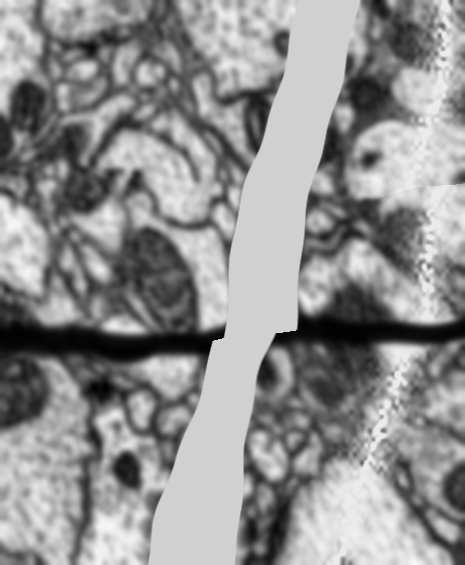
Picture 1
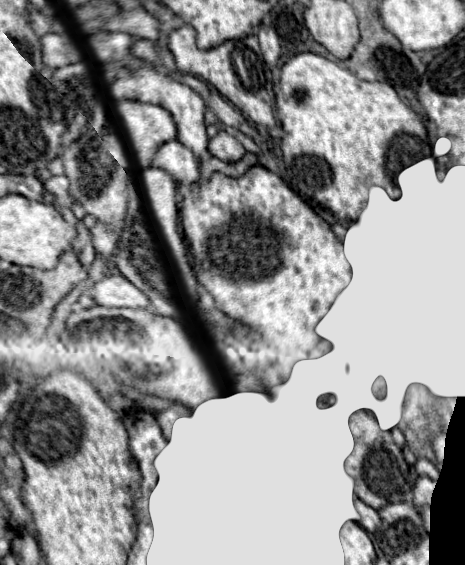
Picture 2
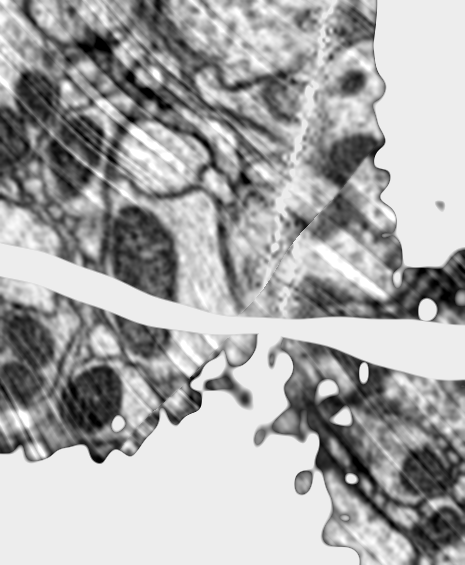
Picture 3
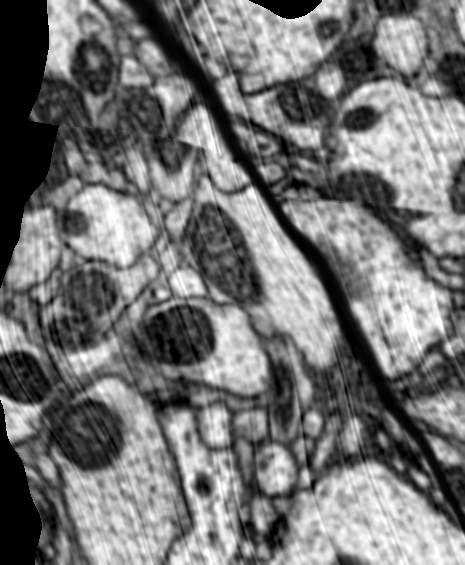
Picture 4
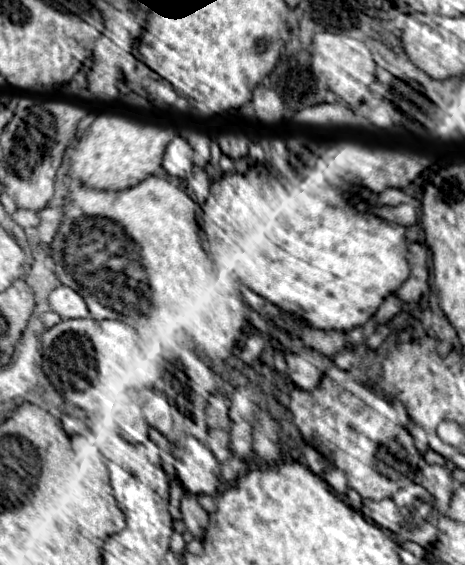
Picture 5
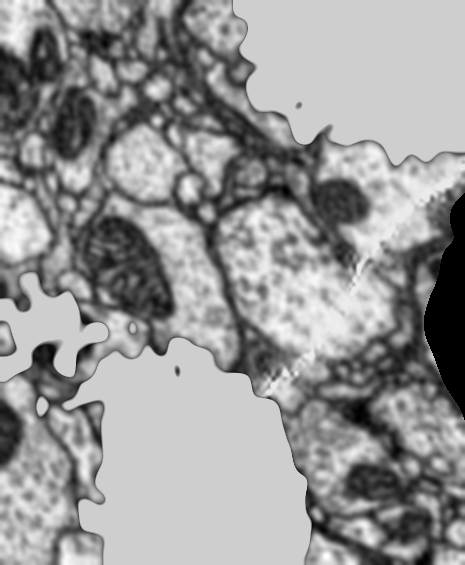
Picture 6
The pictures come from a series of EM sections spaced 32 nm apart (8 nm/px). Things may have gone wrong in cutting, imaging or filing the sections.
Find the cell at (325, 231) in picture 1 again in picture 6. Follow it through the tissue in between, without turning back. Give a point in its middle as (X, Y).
(252, 174)

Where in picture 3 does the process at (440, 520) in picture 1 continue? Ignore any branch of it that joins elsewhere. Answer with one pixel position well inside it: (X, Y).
(409, 519)

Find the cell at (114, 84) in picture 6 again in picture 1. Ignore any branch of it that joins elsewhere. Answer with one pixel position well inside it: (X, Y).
(85, 70)

